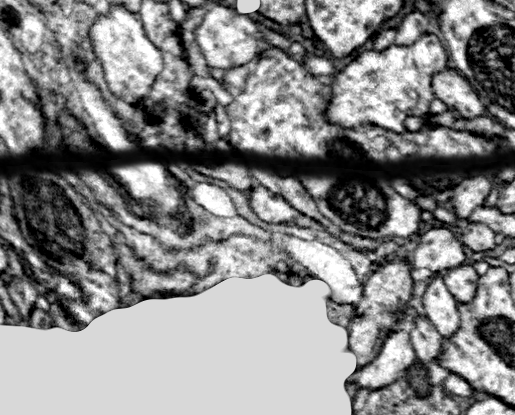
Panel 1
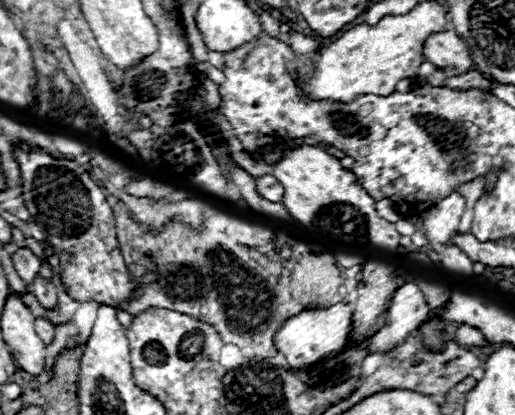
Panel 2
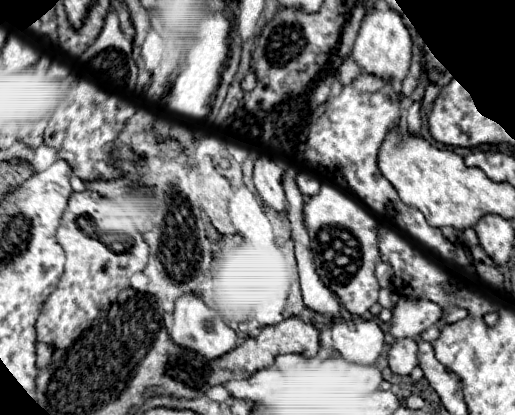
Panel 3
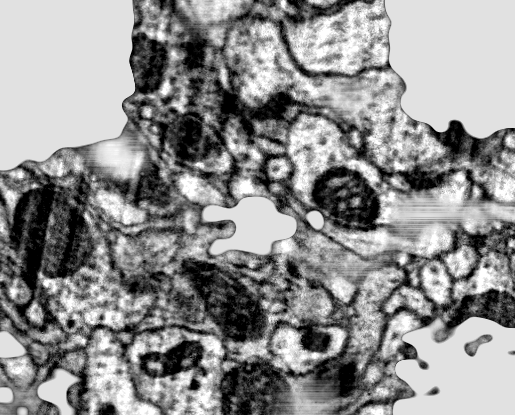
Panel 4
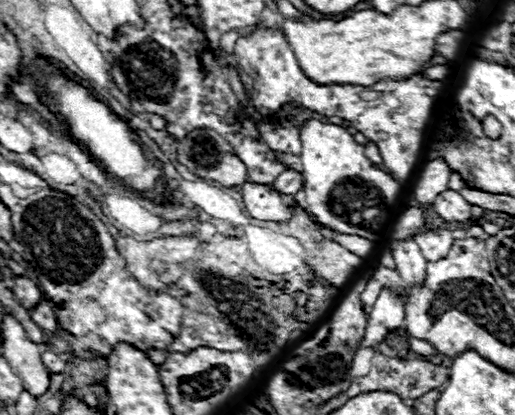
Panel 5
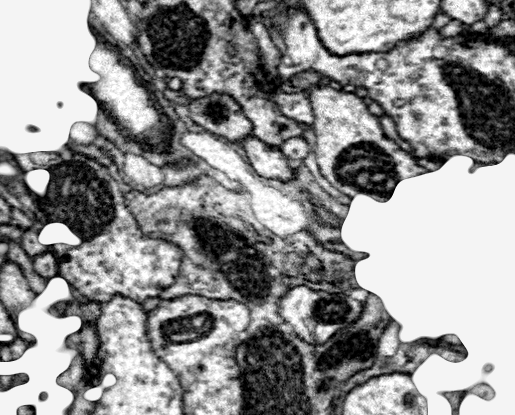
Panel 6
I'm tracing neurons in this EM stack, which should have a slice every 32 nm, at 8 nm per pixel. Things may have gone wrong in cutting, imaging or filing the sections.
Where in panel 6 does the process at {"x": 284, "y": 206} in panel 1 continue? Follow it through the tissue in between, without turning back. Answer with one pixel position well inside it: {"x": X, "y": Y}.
{"x": 267, "y": 162}

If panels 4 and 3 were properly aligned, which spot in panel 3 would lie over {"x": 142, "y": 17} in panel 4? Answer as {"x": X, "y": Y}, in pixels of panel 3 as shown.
{"x": 318, "y": 7}

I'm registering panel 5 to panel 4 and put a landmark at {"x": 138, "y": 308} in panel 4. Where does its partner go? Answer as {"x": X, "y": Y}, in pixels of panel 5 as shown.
{"x": 162, "y": 325}

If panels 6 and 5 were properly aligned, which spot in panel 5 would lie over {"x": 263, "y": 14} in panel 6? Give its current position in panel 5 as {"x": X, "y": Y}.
{"x": 235, "y": 44}

